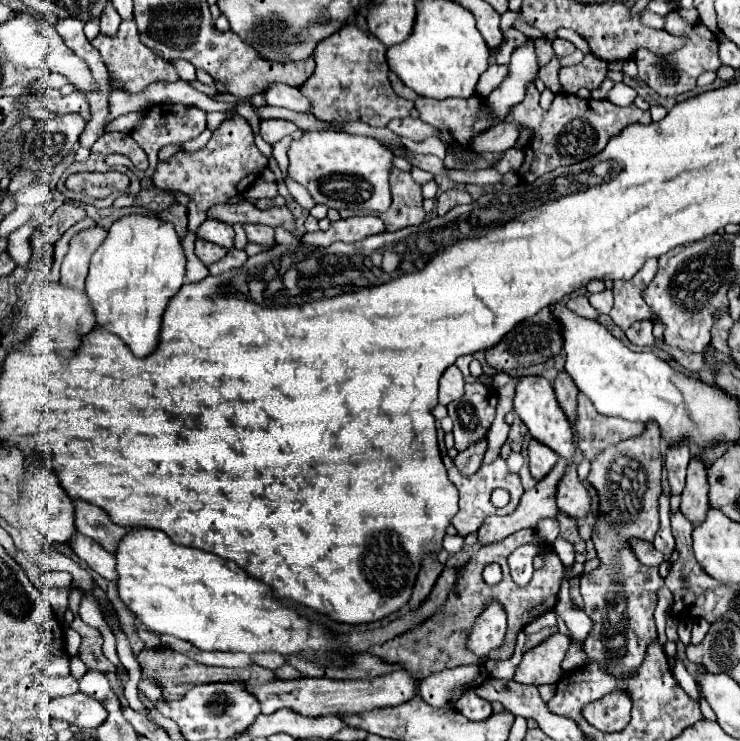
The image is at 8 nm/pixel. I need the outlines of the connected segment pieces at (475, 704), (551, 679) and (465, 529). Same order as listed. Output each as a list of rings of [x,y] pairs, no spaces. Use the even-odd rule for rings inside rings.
[[[464,690],[460,700],[456,702],[456,708],[460,714],[464,714],[470,720],[486,720],[492,714],[492,706],[488,700],[476,696],[470,690]]]
[[[554,634],[540,646],[532,648],[528,654],[522,656],[522,662],[516,668],[514,680],[520,684],[556,684],[560,678],[560,662],[566,656],[570,646],[570,638],[564,634]]]
[[[494,460],[492,464],[488,466],[482,466],[474,476],[465,477],[455,466],[447,471],[449,480],[458,488],[458,494],[460,494],[460,510],[458,514],[452,518],[452,526],[456,528],[456,532],[460,536],[468,536],[468,534],[474,534],[480,524],[492,516],[492,514],[508,514],[512,512],[516,506],[518,506],[518,500],[520,496],[524,494],[524,488],[520,484],[520,476],[518,474],[512,474],[506,466],[506,460]],[[496,488],[504,488],[508,494],[510,494],[510,502],[506,504],[506,508],[496,508],[492,502],[490,502],[490,494],[496,490]]]

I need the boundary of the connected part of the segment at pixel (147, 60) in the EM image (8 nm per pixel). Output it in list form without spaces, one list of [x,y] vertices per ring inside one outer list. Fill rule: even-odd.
[[[122,20],[122,24],[120,24],[120,28],[118,28],[118,32],[116,32],[114,38],[98,34],[92,40],[92,46],[102,54],[106,66],[110,66],[112,76],[118,78],[122,84],[128,84],[128,88],[136,88],[136,92],[142,92],[152,82],[160,82],[160,80],[164,80],[164,82],[176,82],[176,80],[180,80],[180,76],[178,76],[176,68],[172,66],[172,62],[162,60],[160,56],[156,56],[154,52],[150,52],[150,48],[146,48],[140,42],[138,28],[136,28],[134,20]]]

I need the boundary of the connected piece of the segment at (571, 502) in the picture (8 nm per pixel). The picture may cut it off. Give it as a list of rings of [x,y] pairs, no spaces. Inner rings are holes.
[[[570,462],[564,470],[564,476],[560,478],[556,490],[556,504],[562,512],[566,512],[572,518],[582,518],[590,512],[590,494],[586,486],[578,480],[576,462]]]

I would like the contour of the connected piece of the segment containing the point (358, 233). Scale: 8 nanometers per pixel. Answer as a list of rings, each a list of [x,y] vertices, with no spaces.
[[[354,216],[348,220],[332,222],[326,232],[318,230],[306,234],[302,242],[312,246],[328,246],[334,242],[358,242],[380,232],[384,232],[384,222],[378,216]]]

